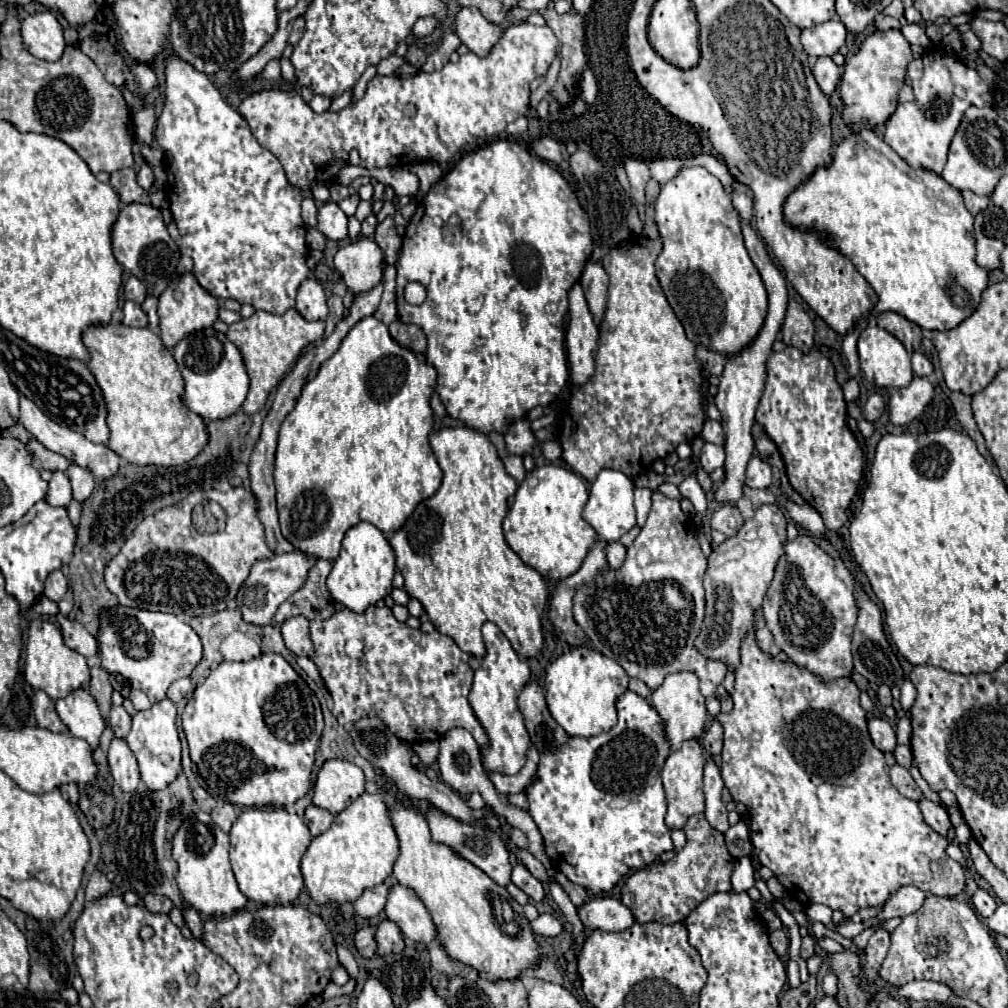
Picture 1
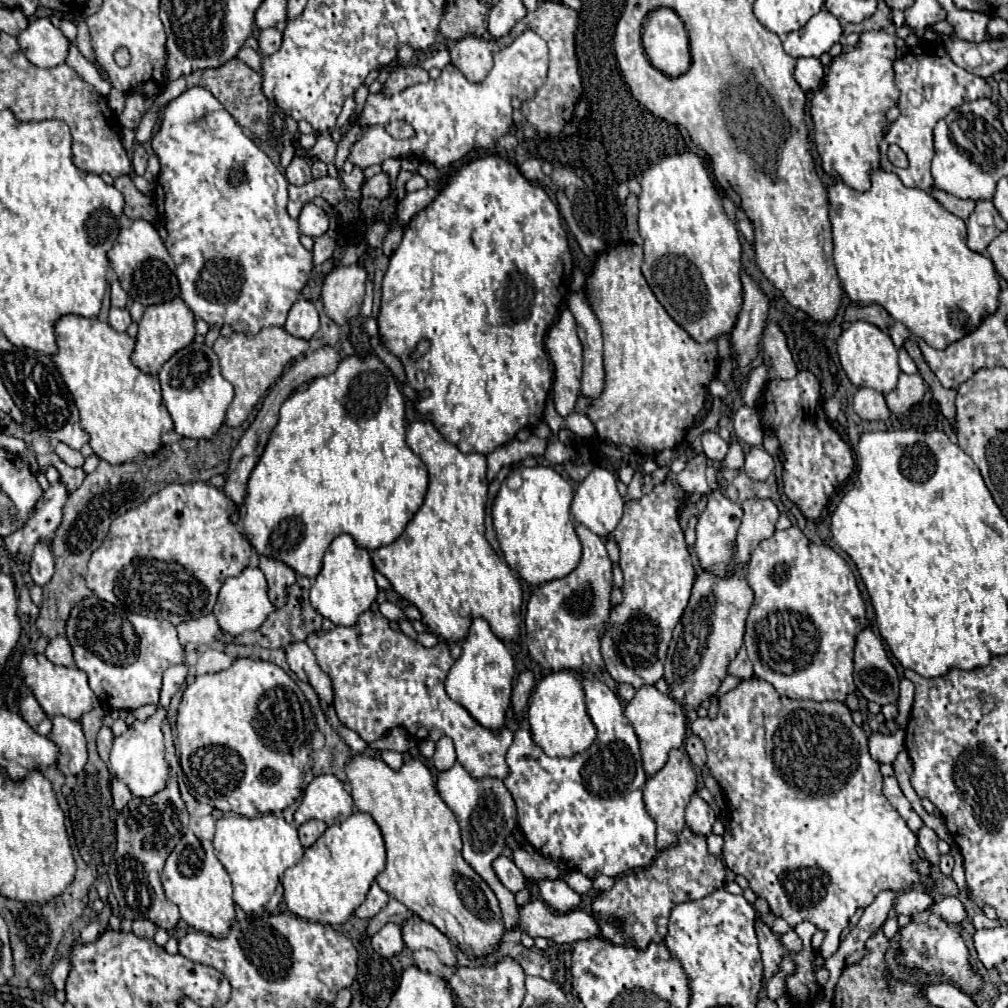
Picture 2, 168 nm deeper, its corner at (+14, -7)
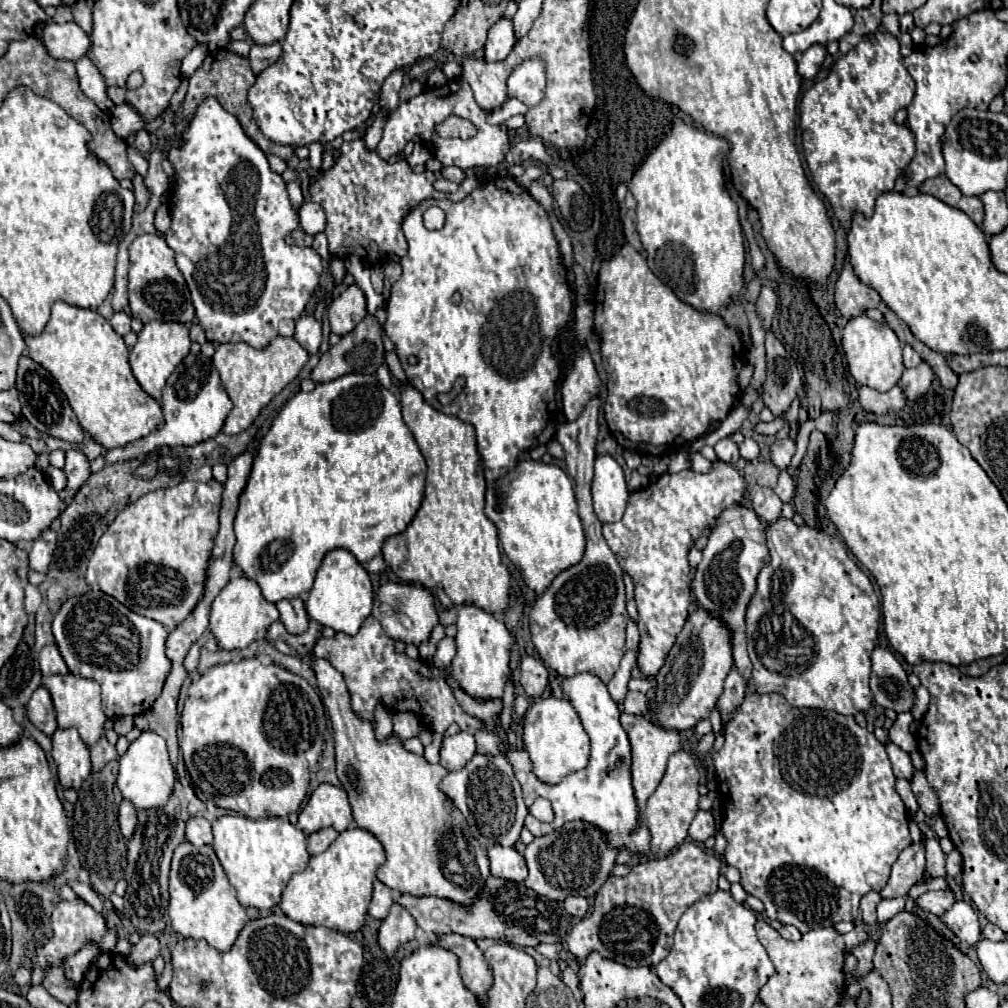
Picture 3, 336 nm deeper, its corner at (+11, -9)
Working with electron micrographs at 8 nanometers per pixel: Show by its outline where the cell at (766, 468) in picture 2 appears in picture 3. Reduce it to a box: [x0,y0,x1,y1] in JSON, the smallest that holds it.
[770,438,794,470]

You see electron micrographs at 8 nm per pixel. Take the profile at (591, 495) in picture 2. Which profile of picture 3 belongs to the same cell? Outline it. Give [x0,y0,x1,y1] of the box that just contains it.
[592,456,628,524]

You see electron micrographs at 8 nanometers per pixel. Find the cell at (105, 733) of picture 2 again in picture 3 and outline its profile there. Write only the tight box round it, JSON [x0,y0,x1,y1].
[90,736,118,770]

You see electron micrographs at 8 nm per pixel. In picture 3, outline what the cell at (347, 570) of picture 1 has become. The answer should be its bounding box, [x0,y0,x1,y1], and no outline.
[306,548,374,634]

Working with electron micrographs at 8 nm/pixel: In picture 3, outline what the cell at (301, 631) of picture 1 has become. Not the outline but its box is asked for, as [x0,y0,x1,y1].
[310,658,490,906]

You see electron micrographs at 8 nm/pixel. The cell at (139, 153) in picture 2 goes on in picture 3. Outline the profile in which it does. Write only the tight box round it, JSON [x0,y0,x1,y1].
[134,132,152,154]

